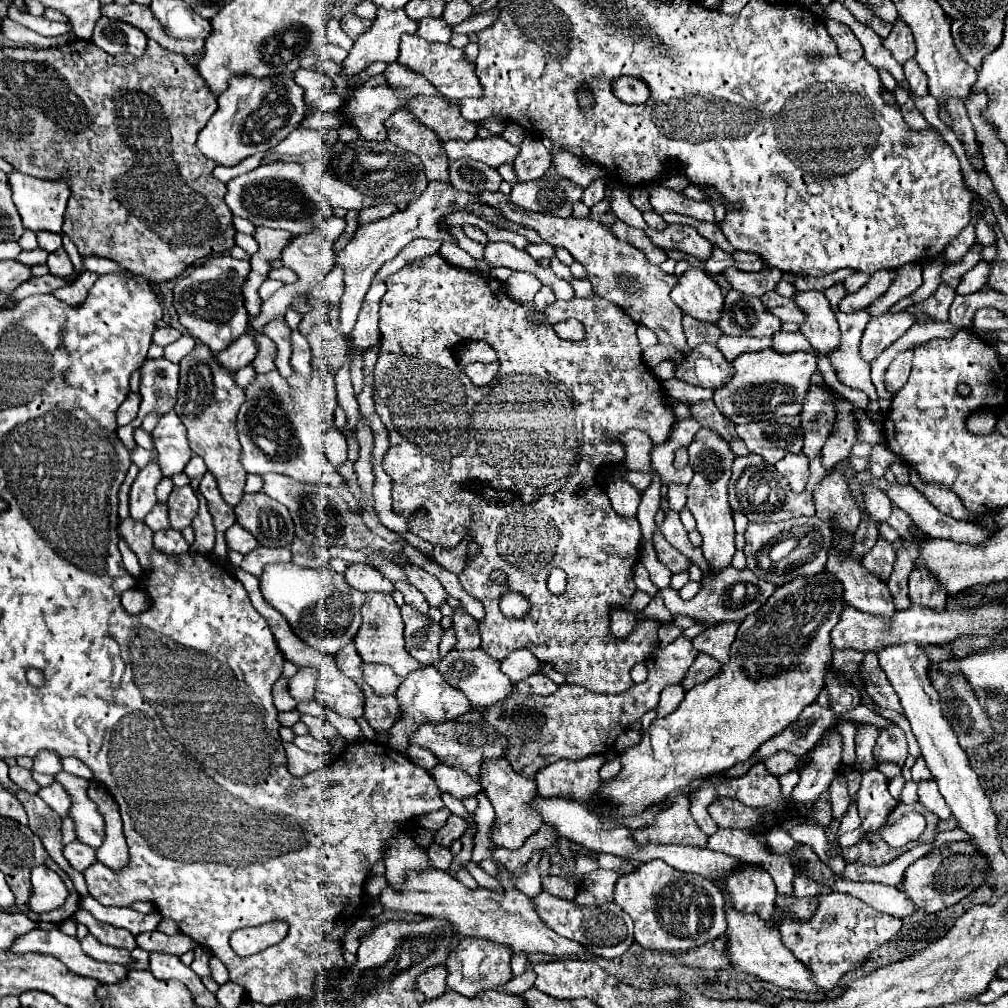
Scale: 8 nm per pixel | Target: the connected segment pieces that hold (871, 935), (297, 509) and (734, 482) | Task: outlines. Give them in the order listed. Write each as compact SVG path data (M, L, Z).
M843 893L821 895L819 907L811 921L783 921L779 933L785 947L791 949L791 953L813 971L815 983L825 991L833 991L849 971L855 971L859 965L863 965L863 961L869 959L871 951L895 937L891 917L885 913L875 913L875 909L863 901Z
M267 473L261 475L263 477L263 493L267 493L269 497L273 497L275 501L281 501L295 523L295 533L299 539L313 543L313 545L321 545L321 547L347 547L347 549L371 549L371 551L403 551L403 545L399 543L391 543L391 541L383 541L381 537L373 535L371 529L367 529L367 525L363 523L363 517L359 513L353 513L349 509L349 505L343 501L343 497L339 497L339 493L335 493L335 489L331 489L329 485L309 485L309 483L299 483L287 475L279 475L279 473Z
M753 453L747 457L737 457L733 463L733 475L729 481L729 503L733 511L743 513L747 515L749 521L757 521L757 523L785 521L799 515L811 517L815 513L815 503L811 493L791 491L791 487L787 485L787 479L775 469L775 465L769 465L767 461L763 461L763 457Z

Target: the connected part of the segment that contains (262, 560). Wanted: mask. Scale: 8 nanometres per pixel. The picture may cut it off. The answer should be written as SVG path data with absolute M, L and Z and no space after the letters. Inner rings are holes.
M257 547L251 553L245 555L241 569L259 577L263 567L267 563L289 563L291 561L291 551L289 549L269 549L269 547Z

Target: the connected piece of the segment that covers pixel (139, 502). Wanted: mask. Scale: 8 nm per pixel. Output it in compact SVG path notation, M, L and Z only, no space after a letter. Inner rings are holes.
M157 461L147 465L145 469L139 471L131 485L131 501L129 501L129 511L131 517L137 521L143 521L145 515L155 507L157 497L155 497L155 487L161 481L161 471Z

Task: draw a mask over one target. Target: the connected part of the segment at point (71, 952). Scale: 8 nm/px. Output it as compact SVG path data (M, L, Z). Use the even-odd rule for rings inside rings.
M35 929L35 931L19 937L15 941L15 945L11 947L11 951L15 951L15 953L43 953L43 955L57 957L73 973L93 977L103 983L117 983L127 977L127 967L109 965L109 963L101 963L101 961L91 959L89 955L83 953L77 937L69 937L59 929L53 929L53 931Z

